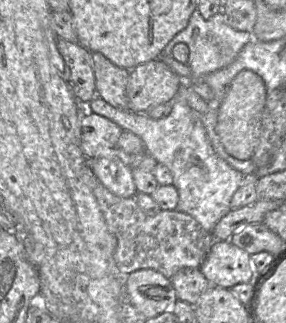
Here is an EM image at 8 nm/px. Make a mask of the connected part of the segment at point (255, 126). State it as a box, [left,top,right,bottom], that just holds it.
[216,70,267,160]

